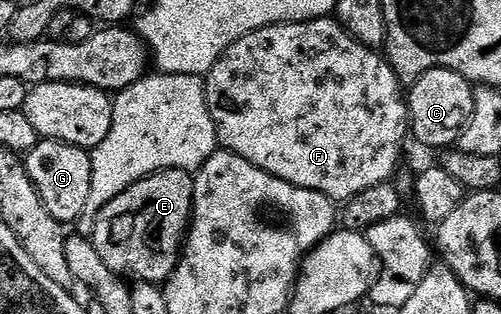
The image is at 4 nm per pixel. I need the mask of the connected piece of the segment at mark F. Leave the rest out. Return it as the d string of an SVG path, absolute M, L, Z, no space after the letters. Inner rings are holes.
M337 19L305 20L299 24L273 24L267 28L257 28L255 32L240 38L221 56L216 66L212 66L212 70L206 73L204 83L208 110L218 131L219 145L225 151L236 153L240 158L252 162L252 166L272 174L279 180L297 188L316 190L335 202L345 202L372 186L380 186L395 179L394 171L402 160L402 143L405 142L406 136L408 140L408 100L404 95L403 81L398 79L388 60L375 49L366 47L351 36Z

